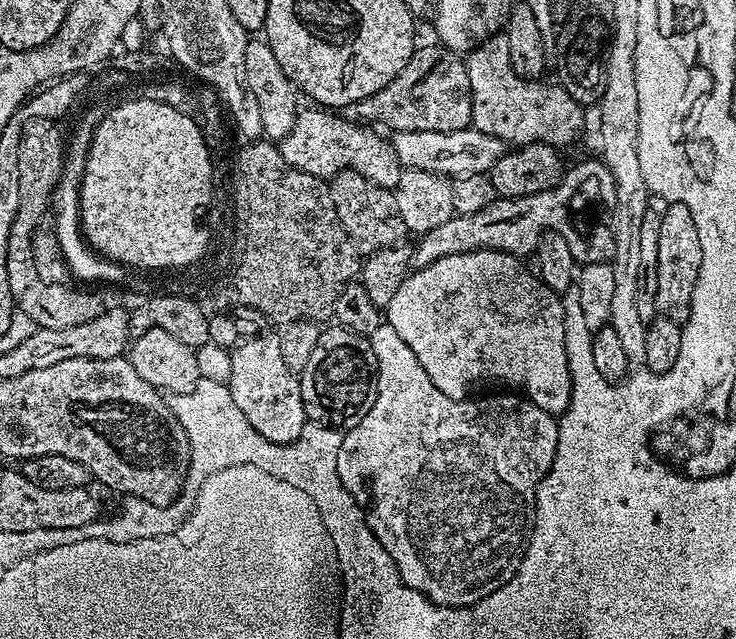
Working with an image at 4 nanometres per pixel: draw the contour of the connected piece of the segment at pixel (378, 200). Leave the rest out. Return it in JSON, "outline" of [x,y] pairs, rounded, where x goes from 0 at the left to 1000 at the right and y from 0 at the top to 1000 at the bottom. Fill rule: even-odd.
{"outline":[[[466,263],[459,274],[450,277],[448,293],[454,310],[454,329],[462,351],[478,374],[485,396],[515,394],[523,388],[542,383],[552,358],[546,335],[541,335],[538,302],[531,294],[514,291],[507,282],[499,282],[478,263]]]}

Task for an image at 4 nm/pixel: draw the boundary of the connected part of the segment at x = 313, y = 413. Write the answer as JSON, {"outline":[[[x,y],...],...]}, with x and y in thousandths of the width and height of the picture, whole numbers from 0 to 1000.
{"outline":[[[466,510],[442,512],[420,565],[406,584],[408,615],[414,653],[425,664],[471,673],[497,654],[511,621],[511,562],[505,534]]]}

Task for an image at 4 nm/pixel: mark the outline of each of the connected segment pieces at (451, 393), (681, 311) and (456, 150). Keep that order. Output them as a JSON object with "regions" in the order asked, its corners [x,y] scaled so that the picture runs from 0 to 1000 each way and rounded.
{"regions":[[[[651,388],[643,394],[629,394],[628,397],[611,397],[606,404],[595,404],[588,413],[582,413],[576,419],[565,419],[558,429],[549,433],[546,448],[541,448],[541,460],[530,466],[524,484],[524,504],[541,516],[541,524],[546,527],[546,535],[563,548],[563,557],[568,567],[573,567],[573,576],[584,585],[584,595],[606,623],[618,626],[632,624],[645,601],[652,601],[656,595],[675,595],[679,601],[686,601],[686,609],[700,610],[711,617],[726,635],[751,648],[765,648],[772,643],[774,617],[777,615],[777,593],[772,577],[772,562],[769,560],[769,516],[766,515],[766,484],[768,471],[753,454],[747,454],[739,446],[732,430],[716,426],[711,419],[708,408],[702,402],[694,401],[690,394],[678,394],[664,388]]],[[[909,318],[904,332],[895,333],[897,358],[894,360],[894,460],[891,462],[891,487],[905,499],[920,504],[933,502],[938,491],[938,466],[943,460],[943,441],[951,433],[954,416],[954,385],[948,385],[948,358],[943,354],[943,341],[929,319]]],[[[640,197],[621,207],[586,207],[584,203],[539,207],[531,214],[530,224],[549,263],[592,269],[605,279],[649,275],[662,271],[688,236],[686,221],[671,216],[666,210],[655,210]]]]}

